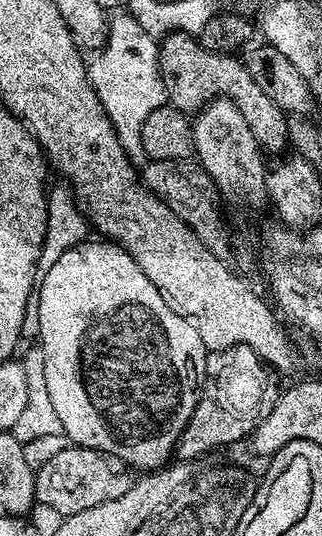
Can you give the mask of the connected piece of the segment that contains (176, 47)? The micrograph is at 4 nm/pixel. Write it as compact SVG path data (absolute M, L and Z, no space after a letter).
M174 31L160 40L159 58L165 94L172 106L186 113L197 113L214 99L230 99L247 119L253 142L262 152L286 150L289 142L286 112L272 100L261 83L251 77L240 58L209 51L192 34L182 31Z

